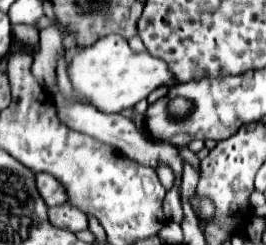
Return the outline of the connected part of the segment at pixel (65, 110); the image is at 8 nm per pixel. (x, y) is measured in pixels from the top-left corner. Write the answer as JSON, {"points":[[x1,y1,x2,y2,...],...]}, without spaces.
{"points":[[75,103,75,105,59,105,57,107,57,117,69,127,69,129,75,129,75,131,81,131,81,133,87,133,107,145,113,145,113,147,119,147,123,151,123,155,127,155,129,159,139,159,139,163,147,163,151,167,157,167,159,161,167,163,173,173,177,173,181,177,181,171,183,171,183,159,179,157,177,149,169,143,155,143,155,141,147,141,135,127,135,123,129,119,129,117,123,117,119,113,113,113,113,115,107,115,107,113,101,113,99,109,95,109,93,105,83,105,83,103]]}

